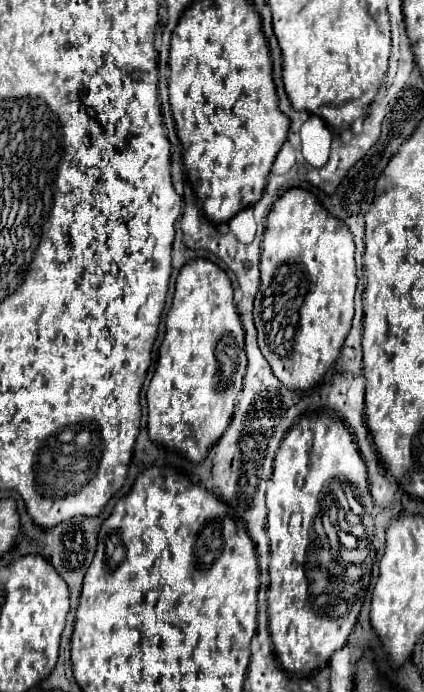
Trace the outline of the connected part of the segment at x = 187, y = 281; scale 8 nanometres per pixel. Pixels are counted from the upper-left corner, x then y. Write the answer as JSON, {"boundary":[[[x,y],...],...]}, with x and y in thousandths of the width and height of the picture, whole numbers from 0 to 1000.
{"boundary":[[[488,373],[441,379],[417,399],[389,488],[347,564],[347,618],[361,639],[436,656],[460,671],[488,659],[493,645],[540,616],[568,564],[583,529],[573,488],[540,399]]]}

